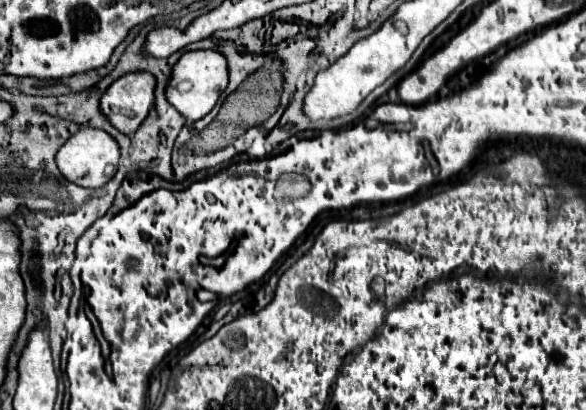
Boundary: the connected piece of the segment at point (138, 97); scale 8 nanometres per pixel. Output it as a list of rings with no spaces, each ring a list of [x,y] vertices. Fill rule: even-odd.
[[[128,73],[116,79],[100,99],[100,113],[124,135],[134,135],[154,103],[154,77]]]

